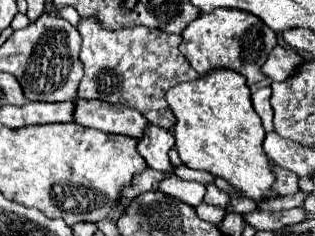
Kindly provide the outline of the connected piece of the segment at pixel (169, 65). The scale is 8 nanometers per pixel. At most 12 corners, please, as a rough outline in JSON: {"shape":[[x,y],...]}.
{"shape":[[81,21],[79,99],[177,123],[165,93],[199,73],[181,35]]}

